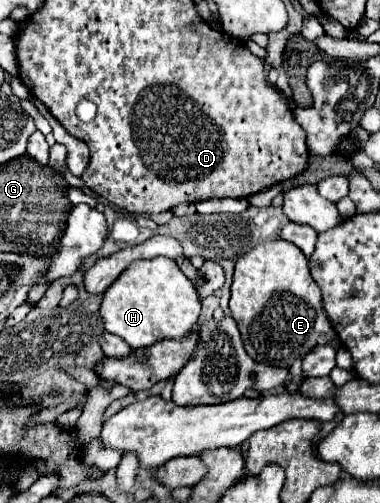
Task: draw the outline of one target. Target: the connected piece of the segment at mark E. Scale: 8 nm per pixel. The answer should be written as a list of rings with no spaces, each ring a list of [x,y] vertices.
[[[283,239],[261,243],[237,259],[233,285],[231,285],[229,309],[241,331],[245,351],[257,363],[265,363],[265,365],[287,367],[295,359],[307,355],[313,347],[329,343],[335,333],[331,327],[331,321],[325,315],[321,291],[309,273],[307,257],[303,255],[303,251],[299,251],[299,247],[295,247]]]

